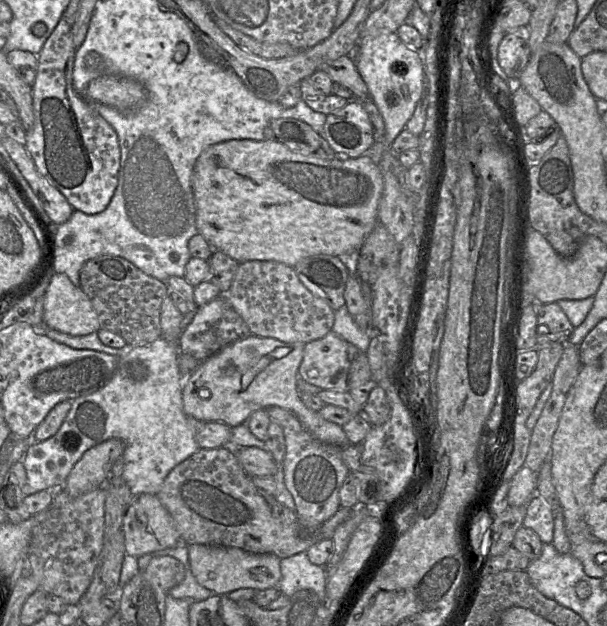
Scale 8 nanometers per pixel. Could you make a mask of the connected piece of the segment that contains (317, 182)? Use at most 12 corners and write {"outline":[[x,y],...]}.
{"outline":[[206,148],[198,233],[238,263],[353,258],[378,223],[369,156]]}

